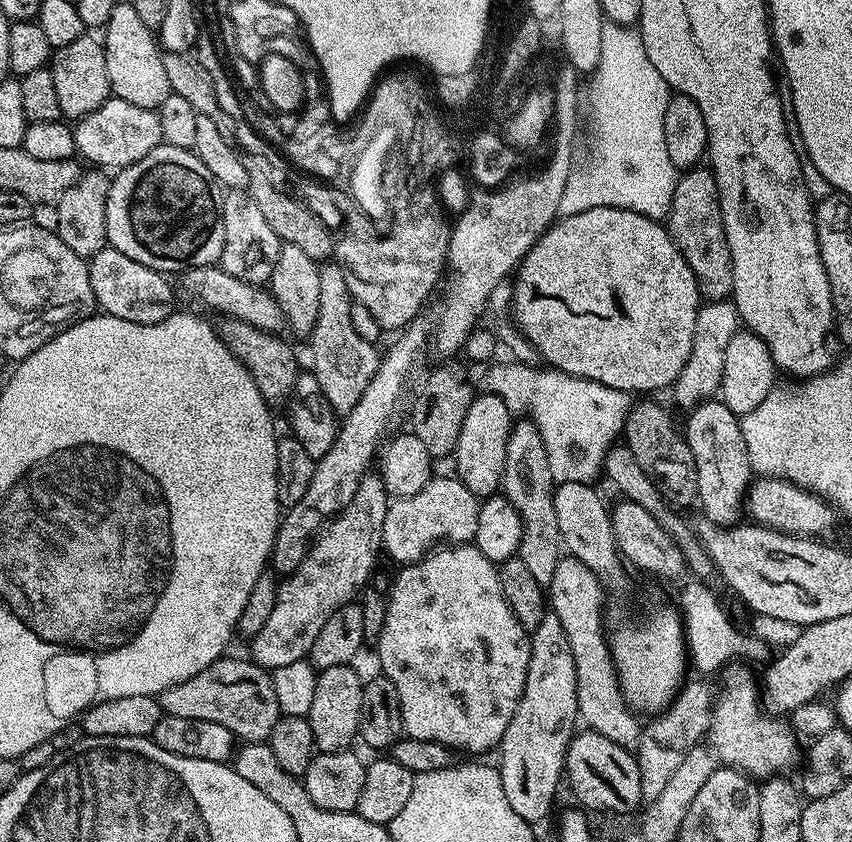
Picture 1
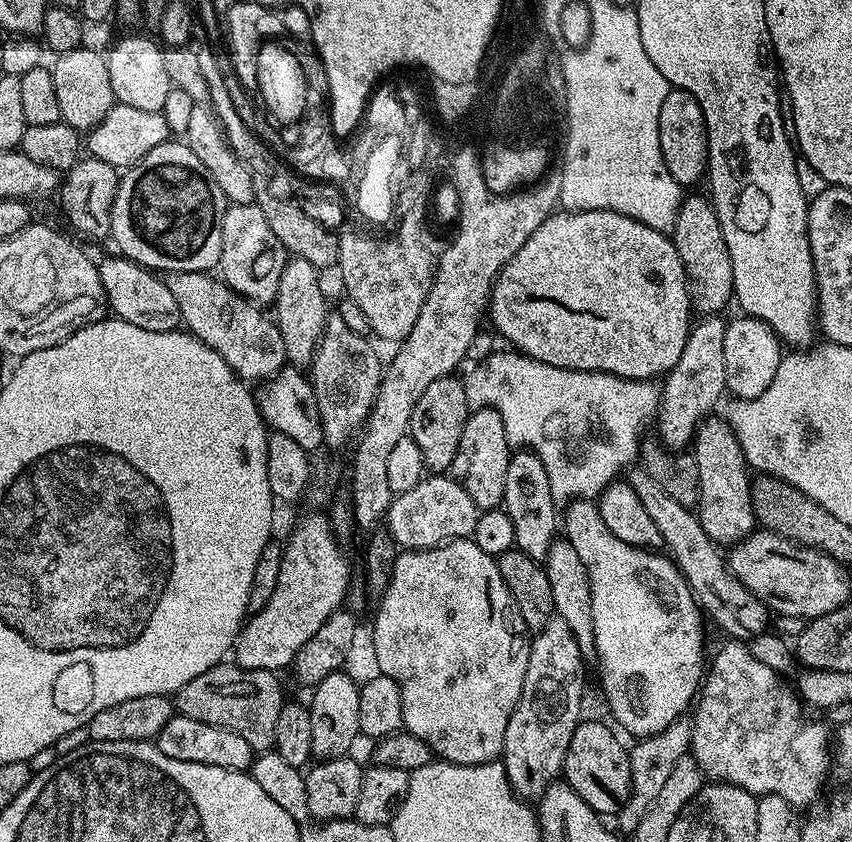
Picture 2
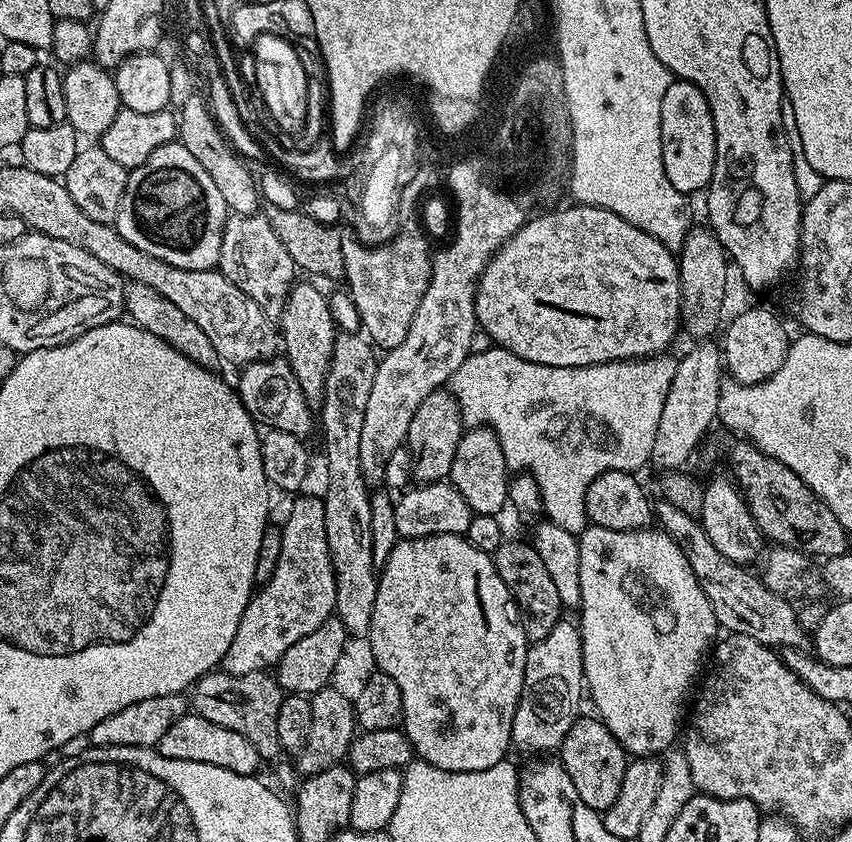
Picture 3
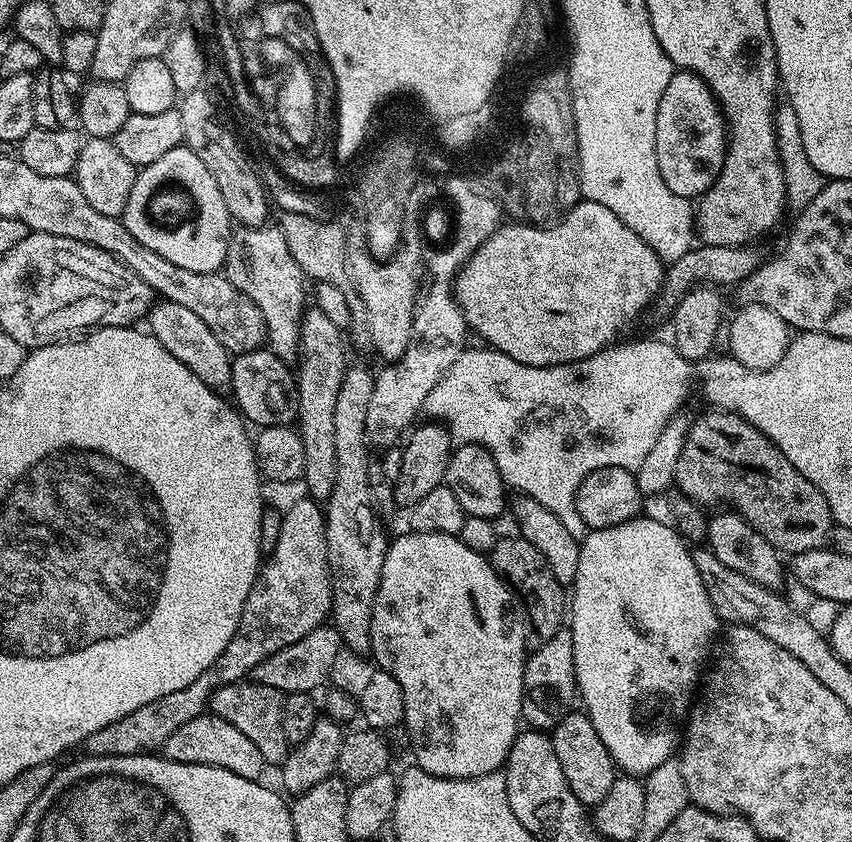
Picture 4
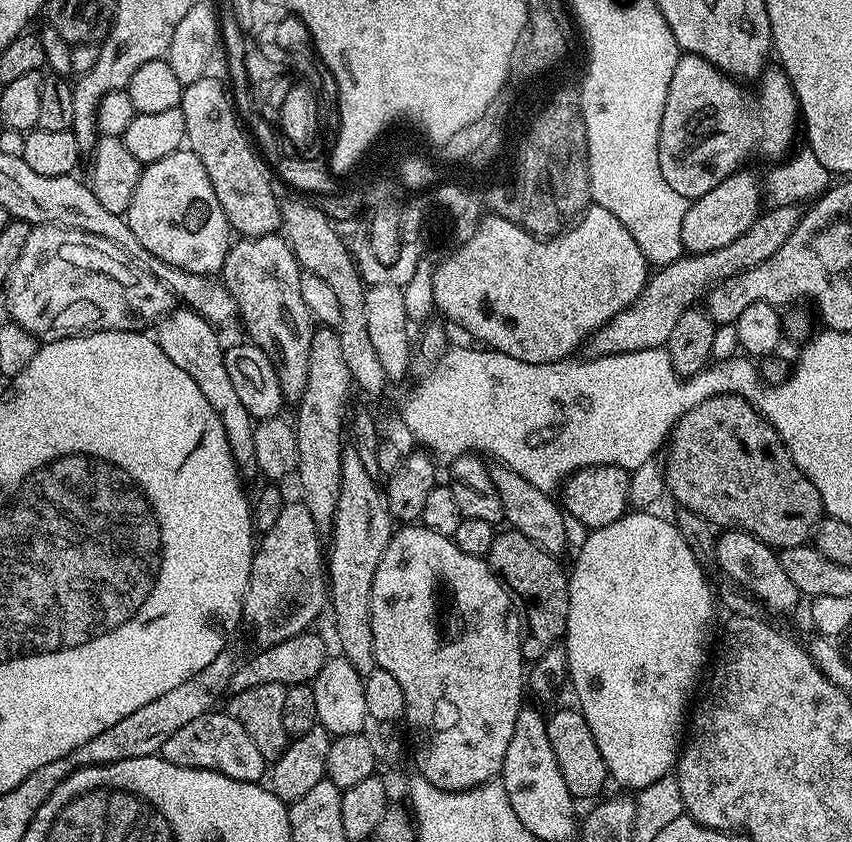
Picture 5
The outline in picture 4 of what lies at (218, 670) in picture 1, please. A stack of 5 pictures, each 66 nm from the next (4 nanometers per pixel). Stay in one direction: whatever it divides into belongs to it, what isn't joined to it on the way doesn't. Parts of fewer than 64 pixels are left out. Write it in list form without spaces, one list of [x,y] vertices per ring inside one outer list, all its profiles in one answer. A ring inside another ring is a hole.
[[[250,678],[240,680],[237,684],[227,684],[216,691],[210,701],[210,712],[213,716],[221,716],[230,726],[242,730],[254,746],[258,746],[258,754],[262,754],[265,765],[279,766],[288,757],[290,745],[282,730],[282,710],[285,693],[274,690],[270,686],[255,684]]]

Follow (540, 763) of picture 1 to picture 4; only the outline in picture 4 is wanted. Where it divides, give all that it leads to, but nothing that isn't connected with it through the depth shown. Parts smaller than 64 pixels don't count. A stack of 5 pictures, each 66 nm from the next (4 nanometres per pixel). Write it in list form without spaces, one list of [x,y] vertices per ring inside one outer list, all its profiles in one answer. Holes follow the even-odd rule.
[[[561,630],[558,634],[554,634],[554,638],[545,640],[536,647],[540,648],[534,649],[533,652],[531,649],[524,662],[524,705],[520,714],[523,723],[529,729],[551,730],[573,711],[578,700],[572,633]]]

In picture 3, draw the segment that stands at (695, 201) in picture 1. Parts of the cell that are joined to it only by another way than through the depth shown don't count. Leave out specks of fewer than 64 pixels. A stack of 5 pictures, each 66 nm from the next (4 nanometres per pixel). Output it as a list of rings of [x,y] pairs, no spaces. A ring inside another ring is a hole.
[[[693,226],[688,230],[684,244],[678,250],[680,266],[680,322],[682,332],[696,342],[704,342],[721,331],[724,316],[724,295],[728,288],[730,257],[718,242],[712,229],[707,226]]]

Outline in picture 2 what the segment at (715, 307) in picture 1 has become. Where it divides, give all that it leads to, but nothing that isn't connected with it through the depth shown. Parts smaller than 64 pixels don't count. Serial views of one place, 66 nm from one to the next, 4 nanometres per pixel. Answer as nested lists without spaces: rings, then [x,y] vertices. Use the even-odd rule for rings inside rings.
[[[719,315],[706,316],[697,319],[691,325],[682,358],[663,377],[660,402],[654,420],[655,423],[660,423],[659,439],[669,449],[687,449],[695,441],[696,430],[700,423],[713,415],[718,405],[725,399],[728,383],[722,342],[726,338],[726,323],[720,319]],[[716,403],[718,403],[717,408]]]

